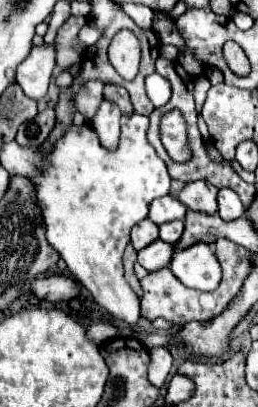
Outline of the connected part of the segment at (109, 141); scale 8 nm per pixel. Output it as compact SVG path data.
M106 98L98 106L98 112L92 118L92 126L100 136L100 142L104 148L114 150L120 138L120 108L114 102L108 102Z

